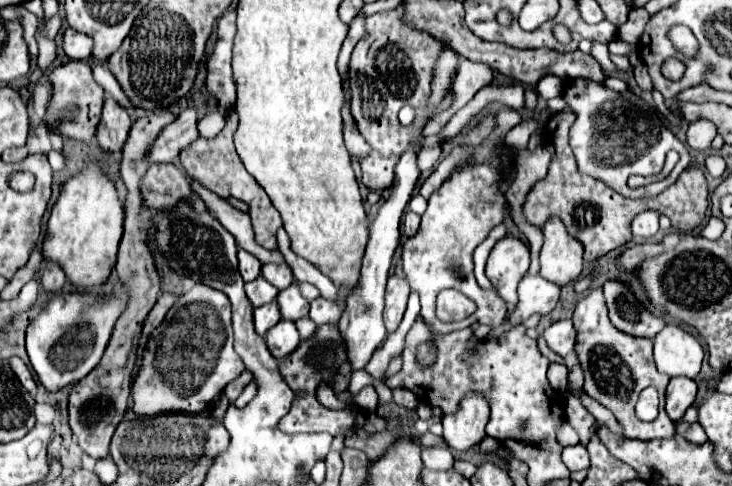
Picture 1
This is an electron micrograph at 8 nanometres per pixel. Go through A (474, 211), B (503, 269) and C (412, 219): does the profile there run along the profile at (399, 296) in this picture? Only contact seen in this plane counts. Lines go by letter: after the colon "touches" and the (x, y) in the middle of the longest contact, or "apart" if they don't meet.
A: touches (408, 282)
B: apart
C: apart

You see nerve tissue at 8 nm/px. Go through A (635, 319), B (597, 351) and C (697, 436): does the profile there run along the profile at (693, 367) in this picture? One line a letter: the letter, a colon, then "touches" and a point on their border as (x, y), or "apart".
A: touches (661, 330)
B: touches (654, 362)
C: apart

